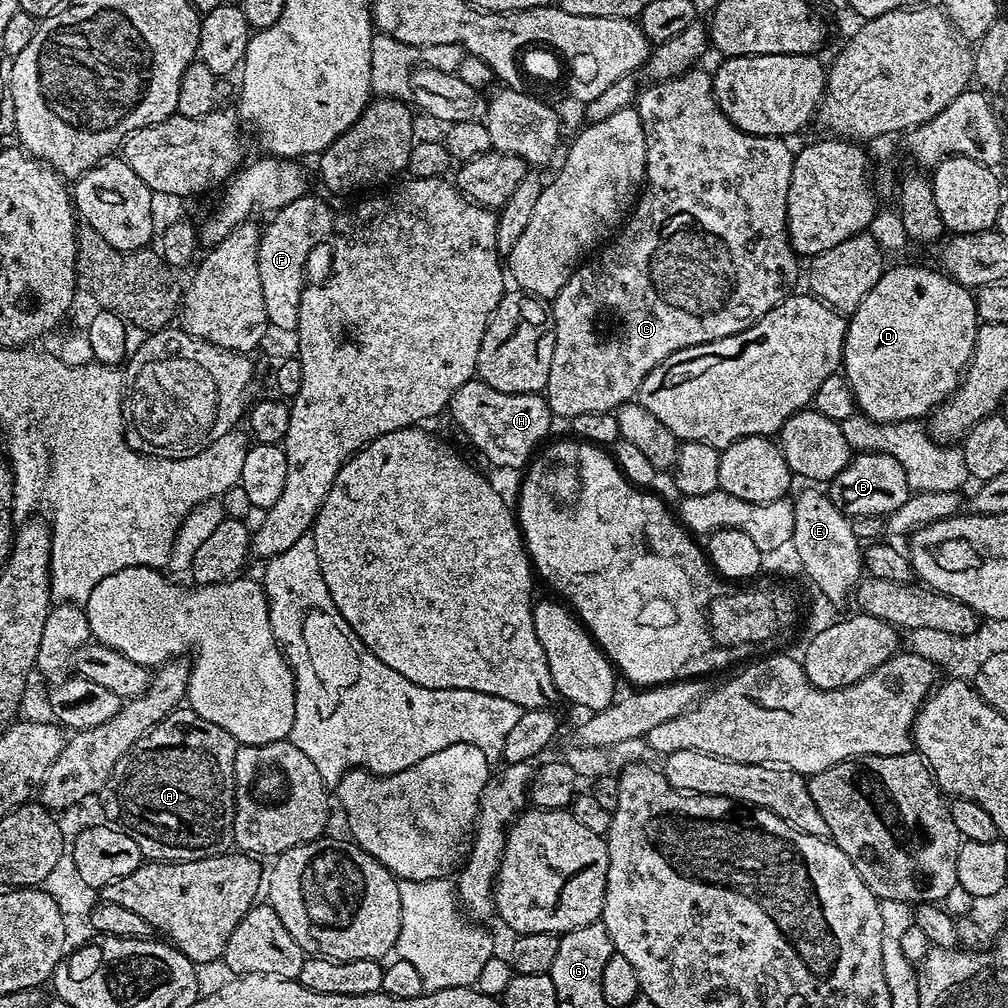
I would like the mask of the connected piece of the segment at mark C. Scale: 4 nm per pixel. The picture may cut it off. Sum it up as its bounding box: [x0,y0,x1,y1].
[546,70,801,418]

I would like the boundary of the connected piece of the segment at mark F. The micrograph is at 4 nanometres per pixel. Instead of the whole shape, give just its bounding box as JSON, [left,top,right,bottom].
[258,194,334,333]

